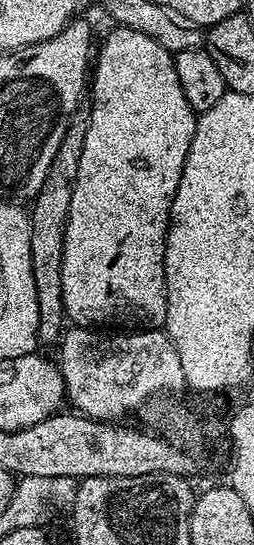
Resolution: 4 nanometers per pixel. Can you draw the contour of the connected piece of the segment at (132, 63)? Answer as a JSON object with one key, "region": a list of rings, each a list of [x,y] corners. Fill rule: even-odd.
{"region":[[[112,27],[112,32],[103,40],[103,45],[98,45],[97,55],[93,60],[93,75],[89,80],[89,98],[91,94],[91,112],[89,111],[89,119],[87,122],[87,133],[85,134],[85,150],[81,150],[81,167],[77,170],[77,182],[73,186],[73,202],[69,202],[69,218],[65,226],[65,250],[63,251],[63,261],[61,262],[61,294],[63,295],[63,311],[66,319],[72,325],[89,328],[92,326],[106,326],[111,330],[159,330],[167,323],[167,279],[165,278],[165,246],[167,245],[167,227],[171,221],[171,207],[173,206],[173,198],[177,194],[177,186],[181,182],[181,170],[185,170],[185,158],[189,154],[189,146],[193,142],[193,134],[195,133],[195,121],[197,114],[189,106],[189,101],[185,99],[185,93],[181,90],[181,81],[177,79],[177,66],[175,65],[175,57],[169,50],[165,50],[165,46],[161,46],[157,42],[153,42],[153,38],[149,38],[149,34],[141,34],[137,30],[129,30],[128,28]]]}

